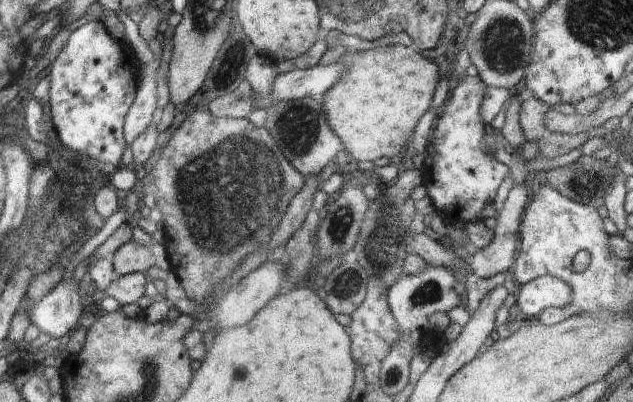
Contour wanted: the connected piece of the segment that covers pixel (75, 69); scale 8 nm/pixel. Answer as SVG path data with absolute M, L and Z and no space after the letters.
M89 21L73 30L67 39L67 45L55 58L50 73L50 101L55 117L56 135L65 149L76 158L85 155L103 163L123 166L123 155L127 155L125 117L139 91L142 81L141 69L142 63L129 42L126 39L113 39L103 21Z

